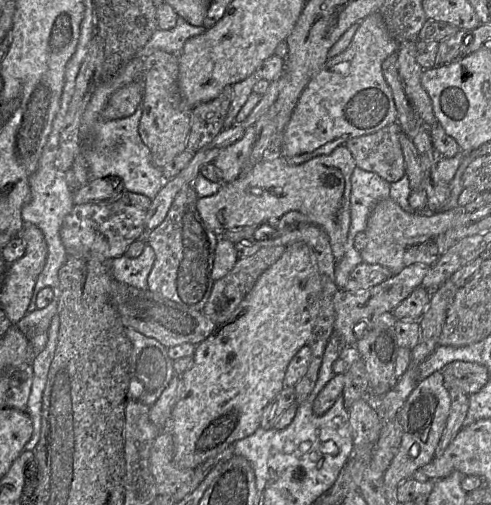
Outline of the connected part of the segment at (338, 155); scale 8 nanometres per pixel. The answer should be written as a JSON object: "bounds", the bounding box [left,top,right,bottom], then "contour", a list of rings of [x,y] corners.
{"bounds":[196,144,356,262],"contour":[[[345,144],[330,154],[316,156],[301,164],[290,164],[281,154],[271,155],[236,180],[223,184],[216,194],[199,198],[196,207],[203,221],[217,233],[259,226],[289,211],[298,211],[308,218],[308,222],[327,233],[338,262],[345,253],[350,226],[351,176],[356,166]]]}

